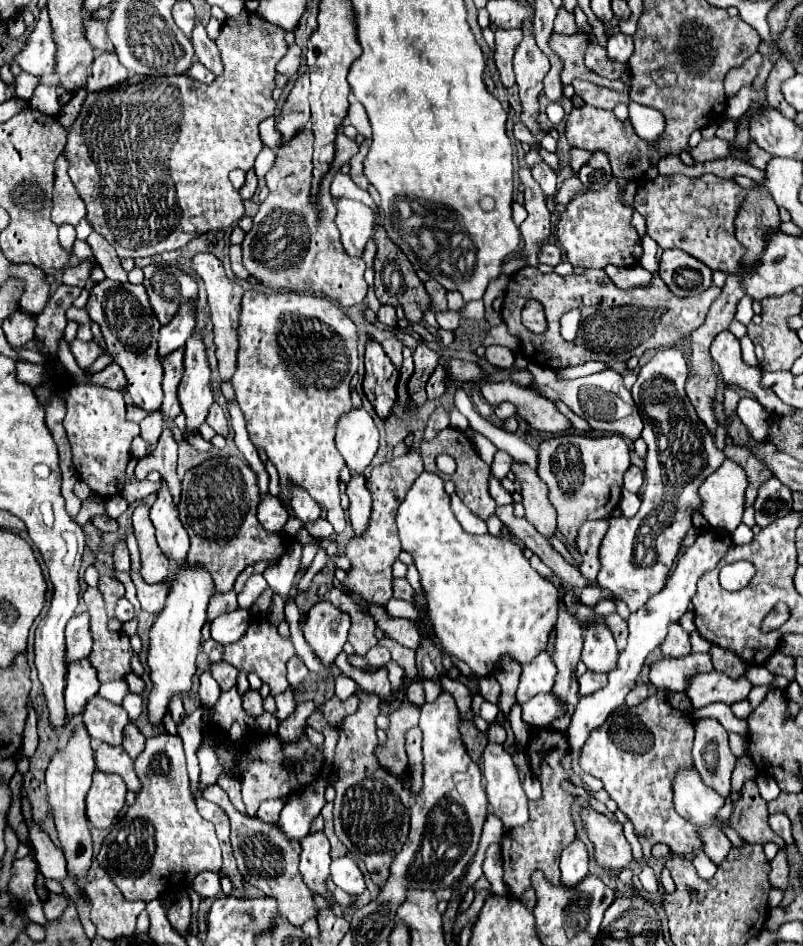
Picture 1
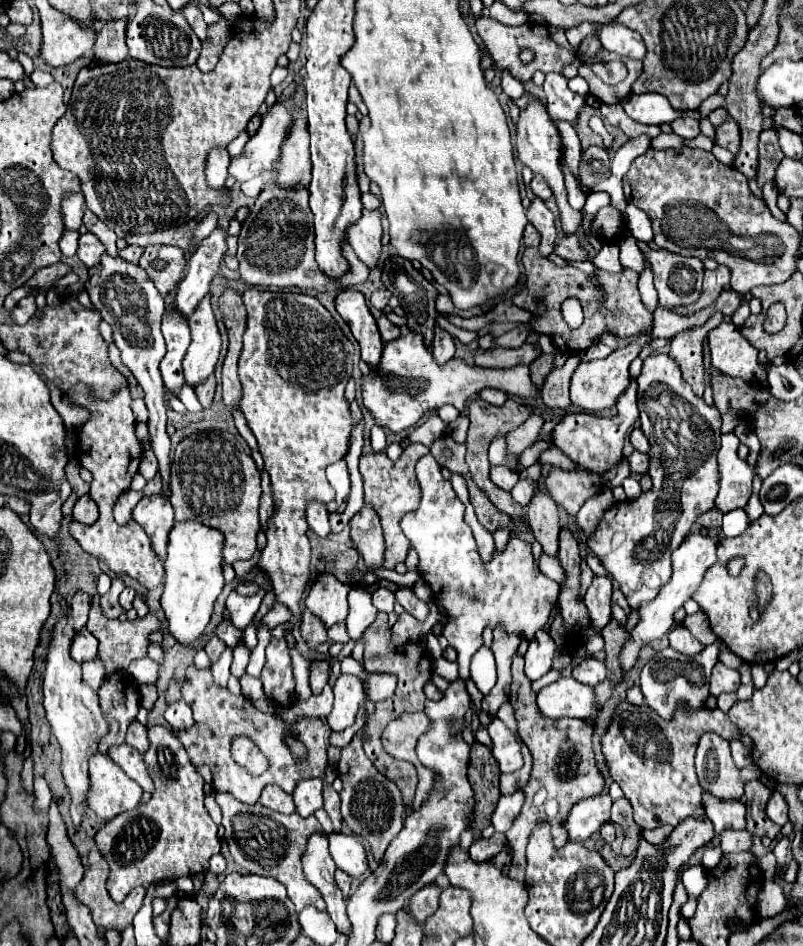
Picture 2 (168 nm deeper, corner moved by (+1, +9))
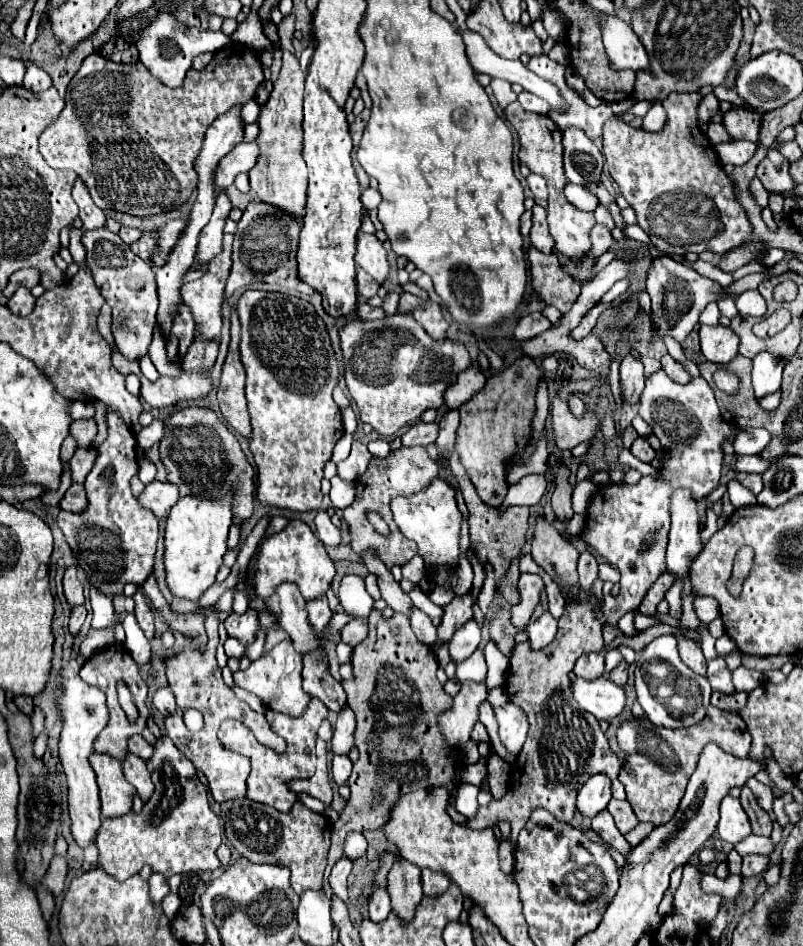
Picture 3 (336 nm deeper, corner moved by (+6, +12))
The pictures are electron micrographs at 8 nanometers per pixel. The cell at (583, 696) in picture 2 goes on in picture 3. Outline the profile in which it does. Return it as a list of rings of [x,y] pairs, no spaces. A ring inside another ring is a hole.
[[[575,678],[573,696],[583,710],[591,712],[597,720],[611,720],[625,710],[625,688],[609,678],[583,680]]]

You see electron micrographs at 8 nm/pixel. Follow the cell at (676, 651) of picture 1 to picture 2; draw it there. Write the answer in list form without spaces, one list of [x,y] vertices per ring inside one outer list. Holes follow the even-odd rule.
[[[678,625],[674,627],[670,633],[668,633],[668,639],[670,639],[670,647],[684,653],[684,655],[696,655],[700,653],[704,647],[692,637],[692,633],[684,627],[684,625]]]

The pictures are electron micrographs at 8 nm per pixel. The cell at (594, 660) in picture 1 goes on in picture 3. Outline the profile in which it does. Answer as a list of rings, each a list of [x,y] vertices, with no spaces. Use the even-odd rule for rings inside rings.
[[[583,552],[583,554],[579,556],[577,572],[579,572],[579,582],[581,582],[581,588],[589,590],[589,586],[597,580],[597,560],[595,560],[589,552]]]

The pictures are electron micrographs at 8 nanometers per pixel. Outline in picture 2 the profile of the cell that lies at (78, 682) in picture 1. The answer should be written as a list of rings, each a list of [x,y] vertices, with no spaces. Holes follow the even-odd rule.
[[[82,629],[72,639],[72,647],[70,647],[72,659],[78,663],[84,663],[84,661],[92,661],[96,653],[98,653],[98,639],[88,629]]]

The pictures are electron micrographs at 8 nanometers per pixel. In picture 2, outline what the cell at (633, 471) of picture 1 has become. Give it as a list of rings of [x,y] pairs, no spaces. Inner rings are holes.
[[[634,451],[634,453],[628,457],[628,463],[630,463],[630,473],[632,473],[632,475],[644,475],[644,473],[648,471],[650,457],[648,457],[646,453]]]

